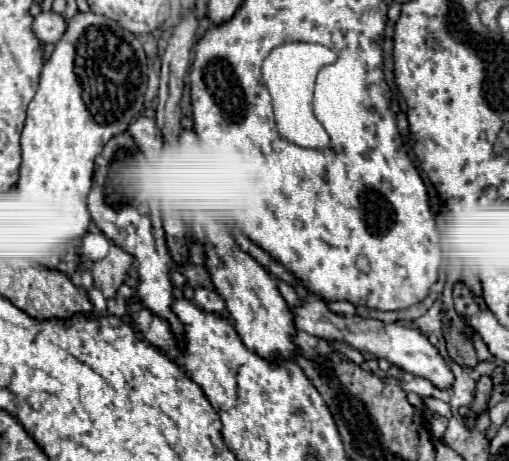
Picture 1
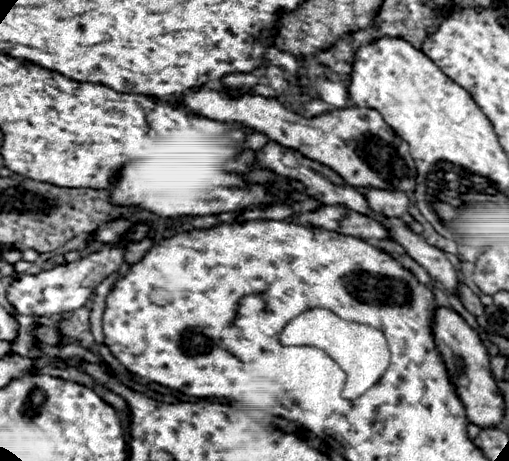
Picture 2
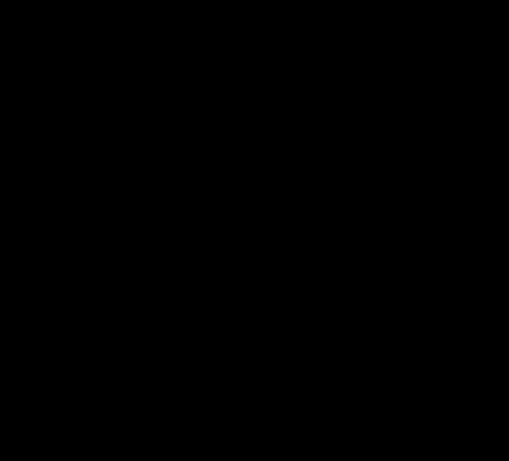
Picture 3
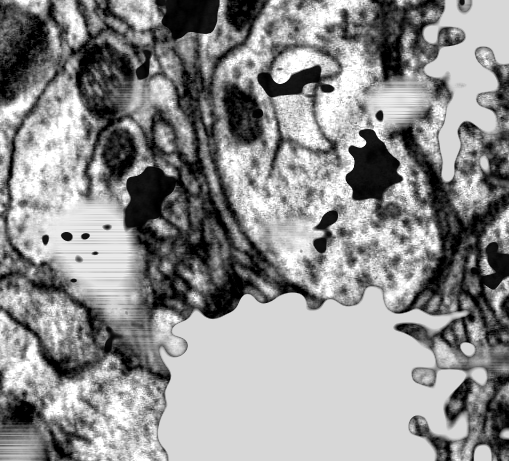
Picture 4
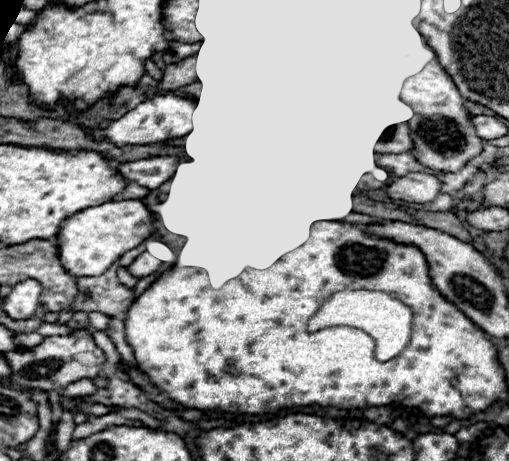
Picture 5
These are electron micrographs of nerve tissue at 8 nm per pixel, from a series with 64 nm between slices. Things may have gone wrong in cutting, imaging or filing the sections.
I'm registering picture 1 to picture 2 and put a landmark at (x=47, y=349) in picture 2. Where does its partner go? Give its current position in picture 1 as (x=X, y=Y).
(x=472, y=329)

